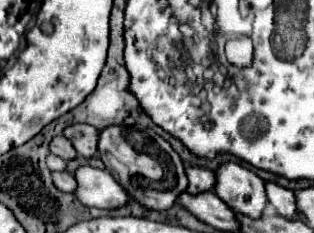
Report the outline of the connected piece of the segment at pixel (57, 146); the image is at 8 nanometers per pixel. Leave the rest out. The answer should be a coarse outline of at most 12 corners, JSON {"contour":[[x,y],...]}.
{"contour":[[64,136],[50,140],[50,152],[72,160],[78,154]]}

